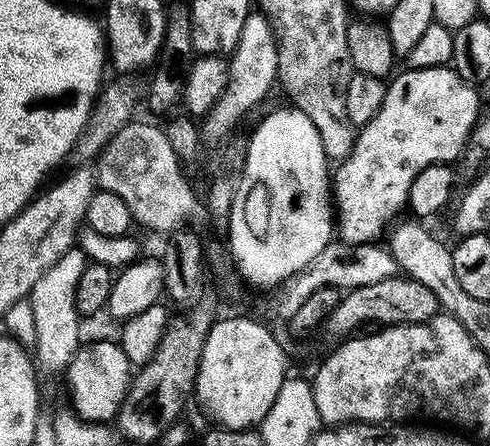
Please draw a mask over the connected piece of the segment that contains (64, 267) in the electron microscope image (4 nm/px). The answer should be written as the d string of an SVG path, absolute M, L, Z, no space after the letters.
M78 247L71 249L33 285L28 293L27 300L31 305L35 321L36 341L33 347L36 370L42 378L46 379L57 373L62 374L72 362L73 355L81 344L79 327L81 316L74 303L74 294L86 264L84 253Z

